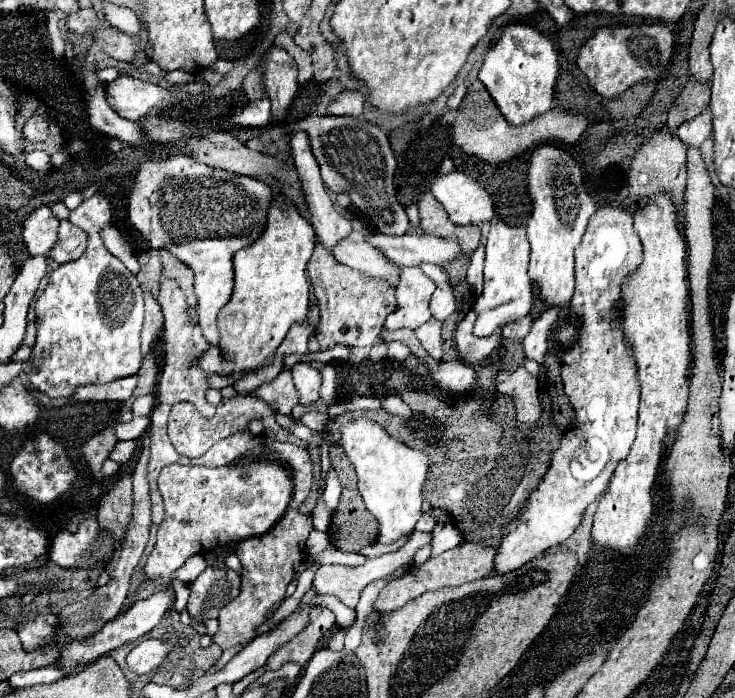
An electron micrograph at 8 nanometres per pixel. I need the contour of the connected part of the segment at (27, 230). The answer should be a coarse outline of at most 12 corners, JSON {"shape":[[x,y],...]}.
{"shape":[[49,207],[23,223],[31,255],[47,257],[59,239],[59,219]]}

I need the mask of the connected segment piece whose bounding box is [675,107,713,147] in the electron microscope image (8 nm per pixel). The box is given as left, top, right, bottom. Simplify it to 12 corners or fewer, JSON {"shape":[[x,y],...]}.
{"shape":[[709,107],[697,119],[685,121],[675,135],[685,145],[699,147],[711,137]]}

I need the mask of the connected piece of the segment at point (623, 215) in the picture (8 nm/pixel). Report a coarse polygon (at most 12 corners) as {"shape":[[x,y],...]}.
{"shape":[[623,207],[575,249],[561,361],[575,419],[505,527],[495,573],[561,545],[635,441],[639,383],[621,279],[641,263]]}

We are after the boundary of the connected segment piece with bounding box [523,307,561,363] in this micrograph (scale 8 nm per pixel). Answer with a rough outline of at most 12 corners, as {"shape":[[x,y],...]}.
{"shape":[[549,307],[533,321],[523,339],[527,359],[543,363],[559,307]]}

